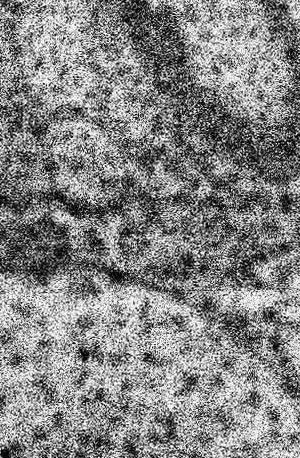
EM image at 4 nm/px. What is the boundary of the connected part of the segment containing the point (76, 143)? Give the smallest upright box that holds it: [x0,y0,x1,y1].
[43,112,127,210]

